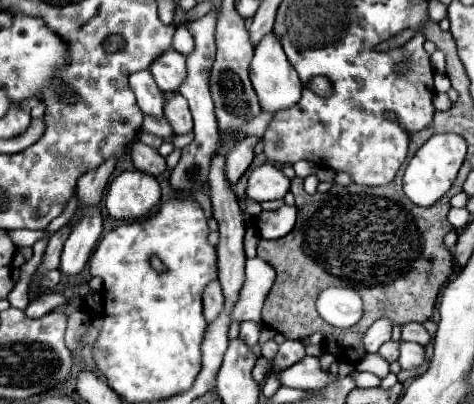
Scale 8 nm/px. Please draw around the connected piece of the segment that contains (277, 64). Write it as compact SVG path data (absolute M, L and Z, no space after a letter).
M269 32L257 46L255 46L255 56L251 60L251 82L257 92L259 104L267 112L277 112L283 108L291 108L299 98L301 98L301 80L295 72L295 68L289 64L281 44L275 40L275 34Z

